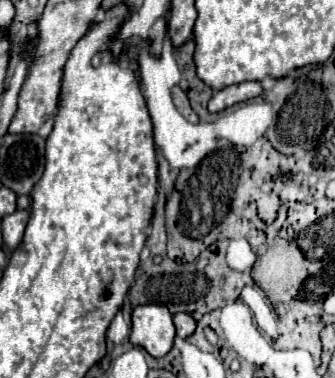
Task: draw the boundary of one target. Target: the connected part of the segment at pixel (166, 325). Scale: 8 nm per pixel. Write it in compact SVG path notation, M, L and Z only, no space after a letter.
M144 304L134 308L130 342L144 348L154 358L166 356L174 342L174 324L168 308L160 304Z

